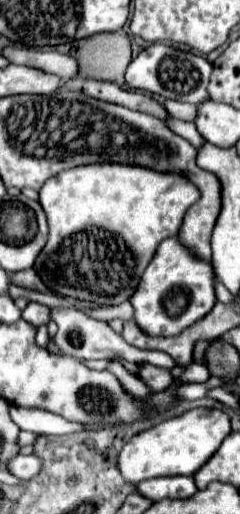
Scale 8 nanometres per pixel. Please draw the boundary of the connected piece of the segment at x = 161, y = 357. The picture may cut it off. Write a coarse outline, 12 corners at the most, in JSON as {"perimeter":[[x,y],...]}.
{"perimeter":[[51,309],[53,343],[81,361],[125,359],[175,367],[161,351],[141,351],[105,321]]}

